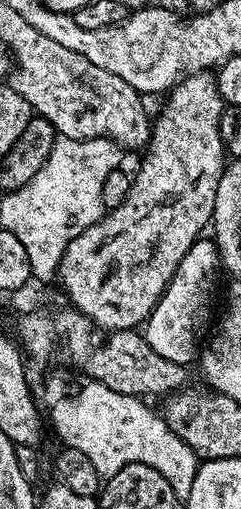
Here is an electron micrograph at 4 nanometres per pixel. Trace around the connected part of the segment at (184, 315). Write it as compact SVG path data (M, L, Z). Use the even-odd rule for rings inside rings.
M199 237L192 248L184 252L184 260L180 260L174 279L166 286L166 291L160 295L153 312L144 323L144 337L158 355L164 356L164 360L189 367L190 361L199 357L198 329L210 310L210 293L214 290L214 282L210 278L217 274L220 274L220 263L216 244L209 237Z

